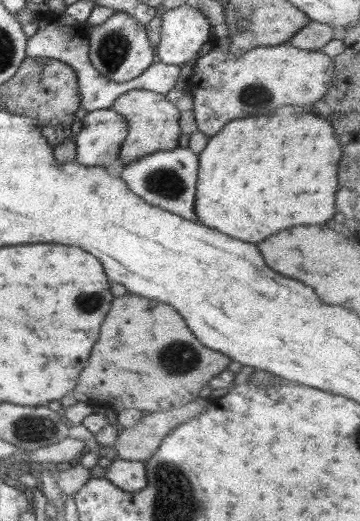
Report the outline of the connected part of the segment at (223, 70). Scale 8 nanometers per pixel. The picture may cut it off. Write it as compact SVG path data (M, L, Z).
M229 36L212 43L209 53L195 62L193 72L189 76L187 86L193 97L193 111L197 128L207 137L213 137L229 121L251 116L273 115L279 107L297 105L316 107L321 104L323 96L328 93L333 78L336 77L334 62L325 53L299 49L288 43L257 47L240 57L230 53Z

